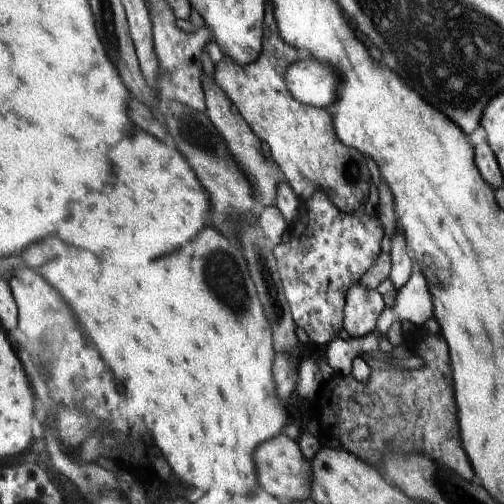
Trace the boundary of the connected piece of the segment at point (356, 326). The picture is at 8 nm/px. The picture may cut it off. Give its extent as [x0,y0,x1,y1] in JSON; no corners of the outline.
[344,282,384,338]

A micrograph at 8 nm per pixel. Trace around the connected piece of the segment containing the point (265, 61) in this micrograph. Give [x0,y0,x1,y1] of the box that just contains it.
[215,2,370,214]

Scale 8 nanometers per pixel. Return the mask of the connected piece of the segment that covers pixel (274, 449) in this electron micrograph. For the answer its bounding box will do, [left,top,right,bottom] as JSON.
[256,434,312,502]

